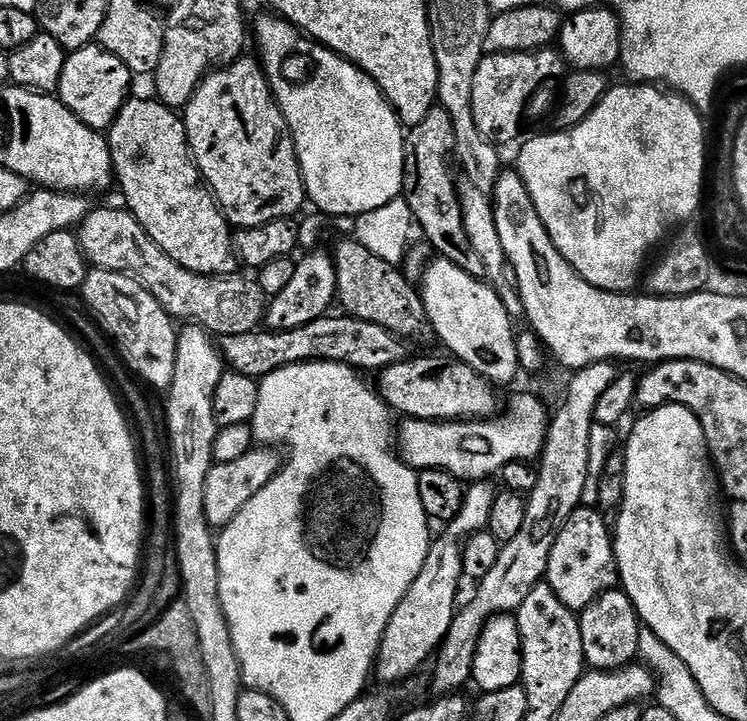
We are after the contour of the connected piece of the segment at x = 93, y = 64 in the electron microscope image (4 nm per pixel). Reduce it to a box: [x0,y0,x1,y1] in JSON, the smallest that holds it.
[58,42,134,132]

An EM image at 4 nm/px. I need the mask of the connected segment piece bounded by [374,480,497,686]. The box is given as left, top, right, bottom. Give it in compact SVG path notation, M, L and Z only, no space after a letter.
M477 480L464 488L457 516L443 525L444 533L437 540L435 537L429 543L426 562L422 570L418 570L418 578L414 578L402 602L398 602L398 610L390 614L390 622L380 643L374 669L375 679L380 679L385 685L399 685L402 682L399 680L414 675L427 659L429 661L433 657L446 638L458 611L456 595L460 592L460 580L465 579L464 542L474 533L487 529L490 510L494 507L497 489L490 485L488 480Z

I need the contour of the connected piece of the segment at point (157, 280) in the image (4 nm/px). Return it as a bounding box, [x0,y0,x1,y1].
[78,208,266,337]

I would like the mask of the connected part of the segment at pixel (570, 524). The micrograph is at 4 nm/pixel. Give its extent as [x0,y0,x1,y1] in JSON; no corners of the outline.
[546,506,617,614]

